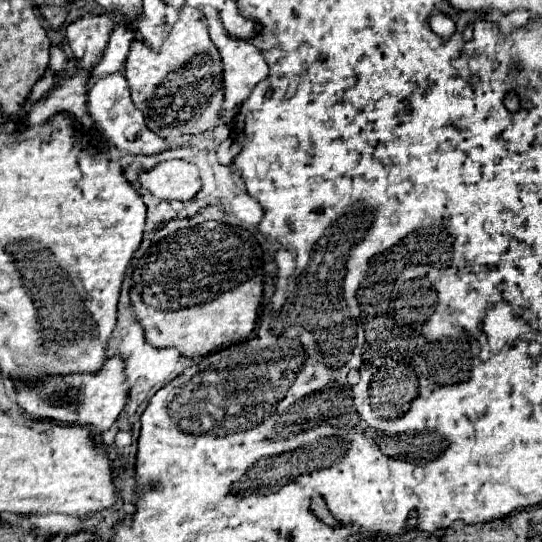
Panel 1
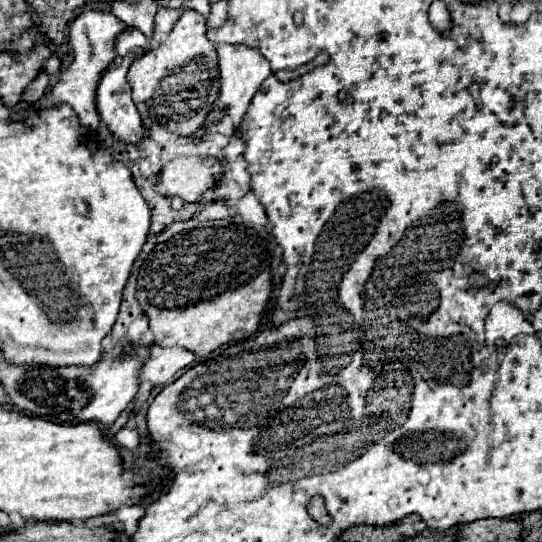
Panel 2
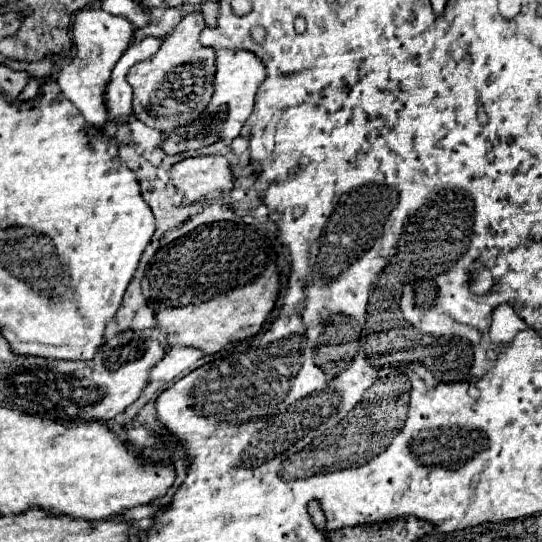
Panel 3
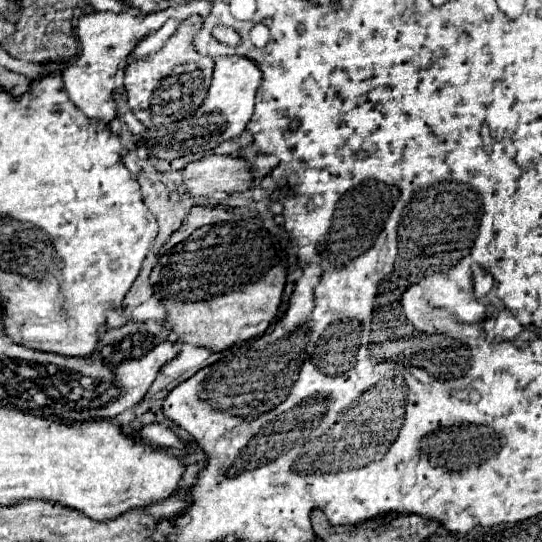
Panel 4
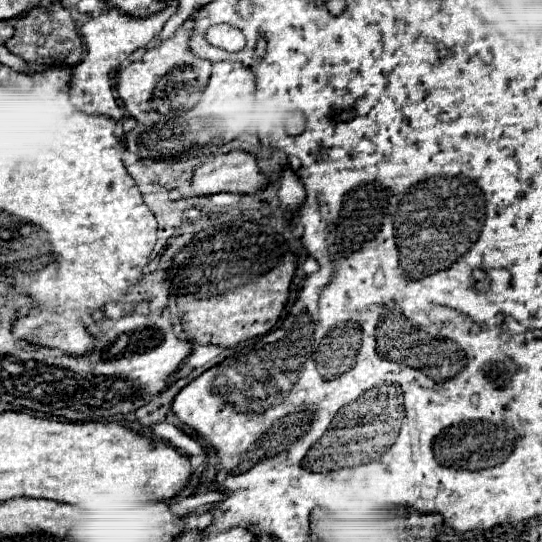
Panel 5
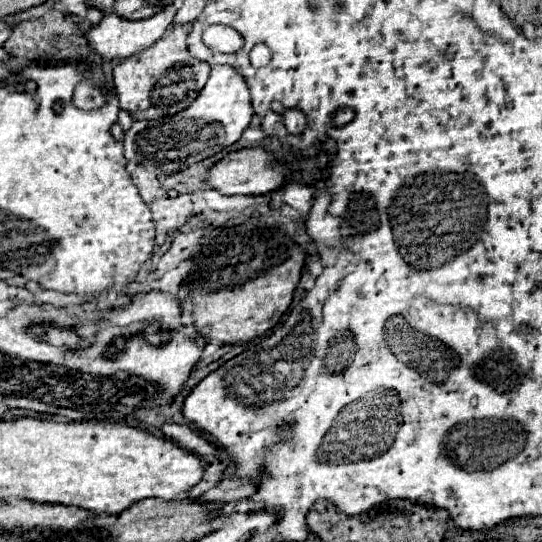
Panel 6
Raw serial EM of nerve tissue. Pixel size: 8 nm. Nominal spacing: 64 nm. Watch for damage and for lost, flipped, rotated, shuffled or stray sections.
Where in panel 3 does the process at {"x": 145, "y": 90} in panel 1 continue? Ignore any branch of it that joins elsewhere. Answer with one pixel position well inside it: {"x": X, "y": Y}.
{"x": 171, "y": 89}

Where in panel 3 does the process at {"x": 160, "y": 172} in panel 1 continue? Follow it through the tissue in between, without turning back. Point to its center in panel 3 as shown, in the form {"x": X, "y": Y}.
{"x": 194, "y": 178}

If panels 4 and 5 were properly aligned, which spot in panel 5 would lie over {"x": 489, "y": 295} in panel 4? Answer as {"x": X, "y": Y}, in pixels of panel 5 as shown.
{"x": 489, "y": 295}

